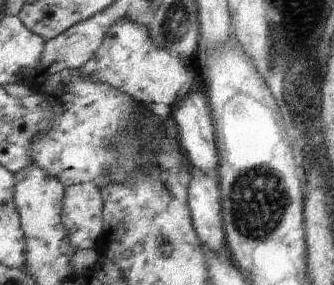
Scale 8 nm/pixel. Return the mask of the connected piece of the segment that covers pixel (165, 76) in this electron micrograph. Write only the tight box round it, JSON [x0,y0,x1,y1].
[82,20,199,109]

